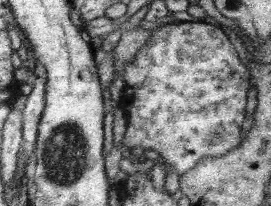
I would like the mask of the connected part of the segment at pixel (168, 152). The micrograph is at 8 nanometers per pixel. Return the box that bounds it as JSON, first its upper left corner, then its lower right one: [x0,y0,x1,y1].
[122,20,252,176]

